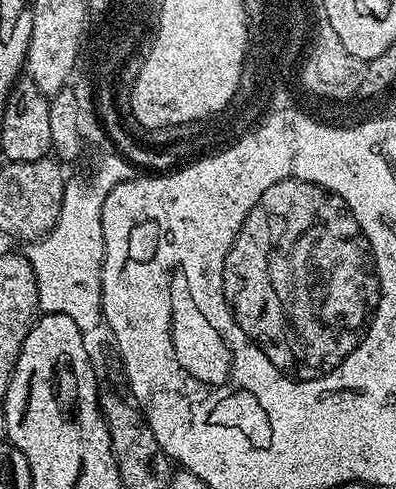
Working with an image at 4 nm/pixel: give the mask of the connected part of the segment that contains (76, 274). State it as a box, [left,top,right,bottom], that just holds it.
[23,158,135,334]

